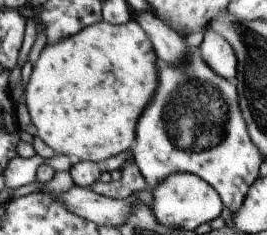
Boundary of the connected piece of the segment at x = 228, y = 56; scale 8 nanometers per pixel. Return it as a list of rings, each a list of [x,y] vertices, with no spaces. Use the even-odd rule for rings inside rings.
[[[204,29],[202,32],[202,41],[197,47],[200,59],[218,77],[234,84],[236,79],[236,56],[232,47],[218,33],[214,33],[210,29]]]

